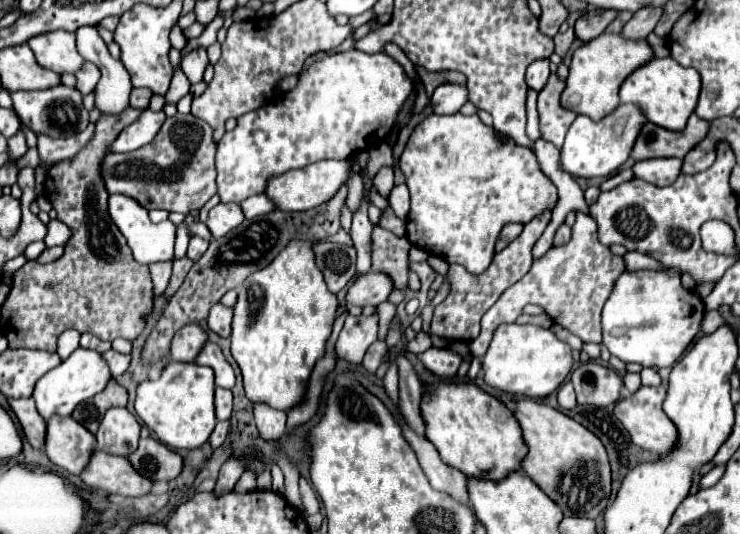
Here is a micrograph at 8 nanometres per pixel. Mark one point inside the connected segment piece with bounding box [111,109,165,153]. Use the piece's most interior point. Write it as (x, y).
(143, 131)

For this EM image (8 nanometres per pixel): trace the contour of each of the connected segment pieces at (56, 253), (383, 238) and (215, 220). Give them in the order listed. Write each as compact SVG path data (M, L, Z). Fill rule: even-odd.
M47 247L39 257L37 257L37 261L39 263L51 263L51 261L57 261L59 257L63 255L63 247Z
M383 227L373 229L373 269L387 273L395 289L407 289L407 253L411 243Z
M217 203L207 217L207 227L215 239L227 235L231 229L243 223L243 211L237 203Z

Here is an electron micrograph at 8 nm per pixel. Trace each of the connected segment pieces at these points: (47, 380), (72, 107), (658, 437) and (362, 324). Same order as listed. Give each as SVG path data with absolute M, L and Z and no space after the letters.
M79 347L57 369L51 369L37 381L35 391L33 391L37 411L43 419L49 419L49 415L71 415L73 409L81 401L101 393L105 389L105 385L109 383L109 379L111 379L111 371L109 371L109 365L105 363L105 359L97 351Z
M55 85L55 87L49 87L47 91L17 91L17 93L11 93L11 99L21 121L27 127L31 127L35 133L45 133L51 137L71 137L83 131L89 123L89 113L83 107L81 93L65 85Z
M641 387L639 391L635 391L631 397L619 399L615 403L615 417L621 421L621 425L627 429L627 433L631 435L633 443L637 443L641 449L653 453L653 455L663 455L665 451L671 451L673 443L677 441L677 427L673 427L671 419L667 415L663 415L661 411L661 403L665 399L665 387Z
M347 315L335 349L339 359L351 365L359 365L369 345L375 341L377 341L377 315L371 317Z

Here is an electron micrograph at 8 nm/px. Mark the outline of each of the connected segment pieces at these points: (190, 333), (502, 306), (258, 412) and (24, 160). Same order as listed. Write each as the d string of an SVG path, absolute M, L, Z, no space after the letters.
M185 325L181 327L171 339L171 359L173 361L193 361L197 351L207 341L207 333L199 325Z
M577 213L577 221L571 227L569 243L551 247L541 259L533 261L529 273L509 287L501 299L481 319L481 333L469 343L473 357L483 357L495 329L503 323L515 323L527 303L543 307L553 323L569 329L585 343L601 343L601 307L613 289L613 279L625 271L623 257L611 253L611 249L597 239L597 223L587 213Z
M255 407L255 425L263 441L277 441L285 433L285 411L273 411L271 407Z
M31 147L31 149L29 149L29 151L19 159L19 165L21 165L21 167L25 167L25 165L29 165L29 167L41 167L43 161L39 159L37 147Z

